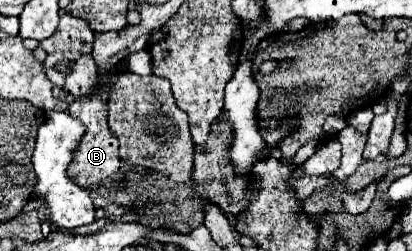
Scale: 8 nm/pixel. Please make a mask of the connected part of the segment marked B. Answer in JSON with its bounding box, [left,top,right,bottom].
[67,92,119,190]

